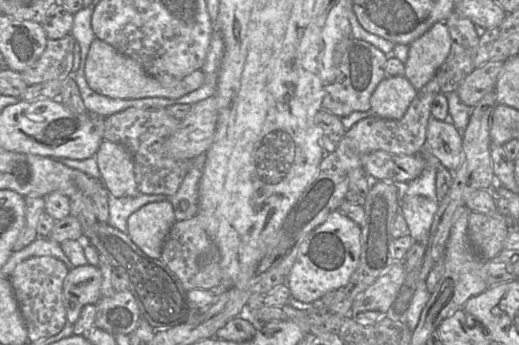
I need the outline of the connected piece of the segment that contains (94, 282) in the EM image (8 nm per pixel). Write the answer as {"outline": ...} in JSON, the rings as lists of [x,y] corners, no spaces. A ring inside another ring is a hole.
{"outline":[[[89,264],[75,266],[69,270],[64,281],[63,302],[66,309],[67,322],[74,324],[79,318],[82,308],[87,304],[96,305],[101,299],[102,274],[97,266]]]}

